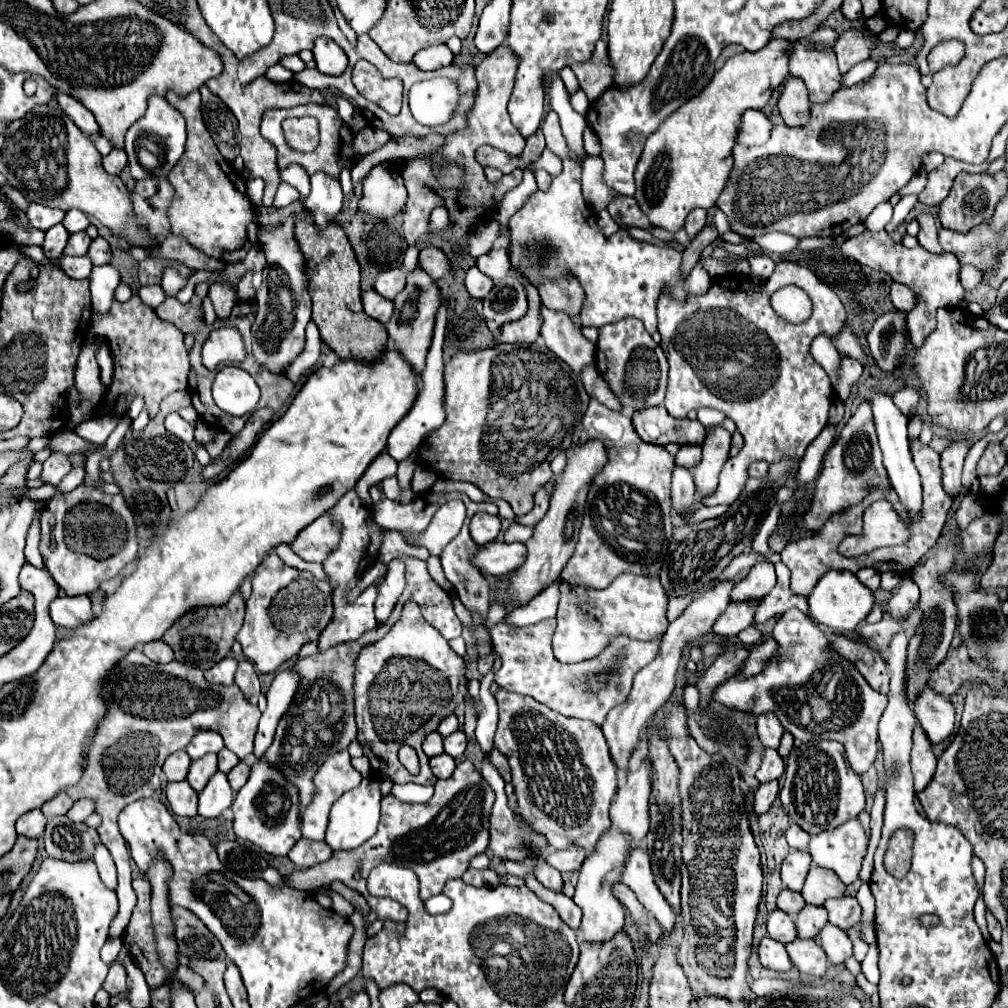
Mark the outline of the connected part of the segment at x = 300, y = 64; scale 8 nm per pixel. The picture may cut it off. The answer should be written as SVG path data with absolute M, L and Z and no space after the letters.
M284 55L280 59L280 65L286 67L286 69L290 69L290 71L294 71L294 73L298 73L298 71L304 69L304 61L300 59L300 55Z

